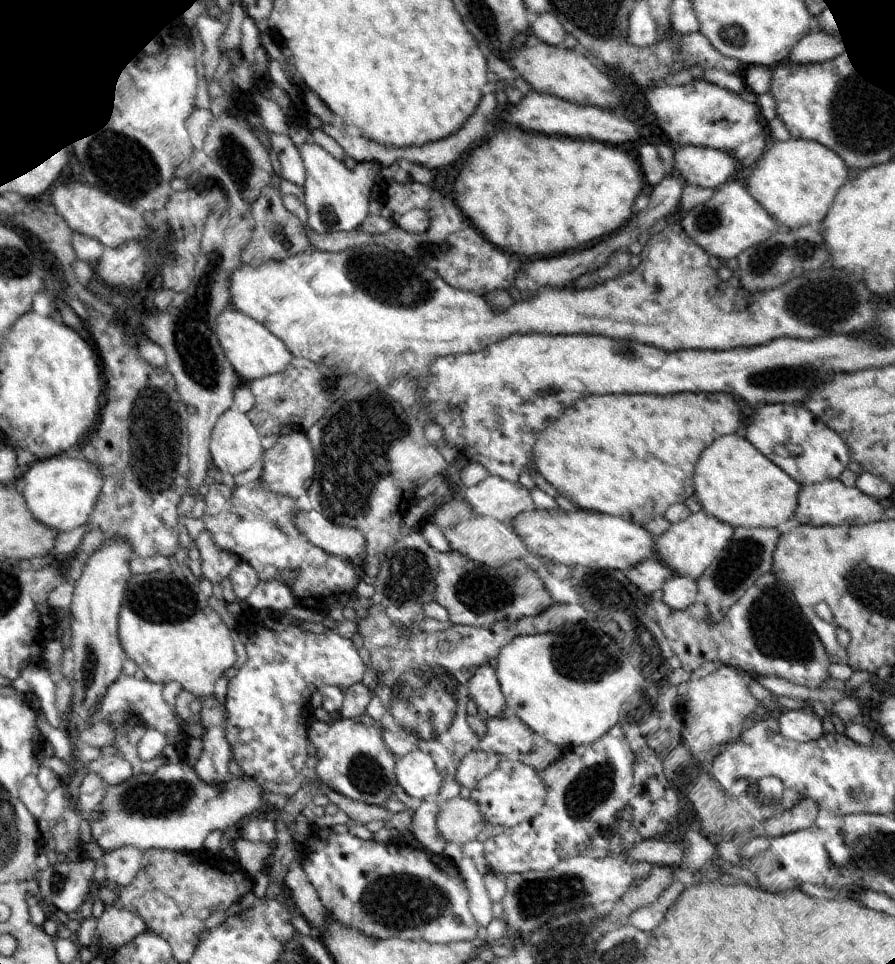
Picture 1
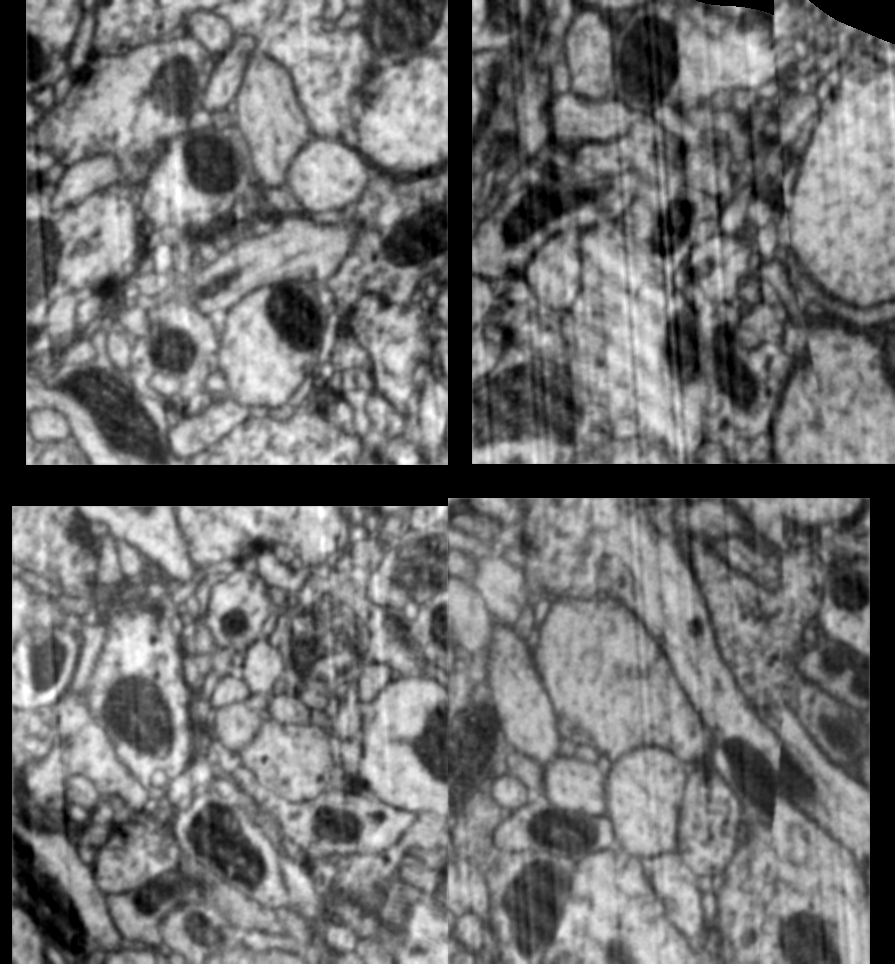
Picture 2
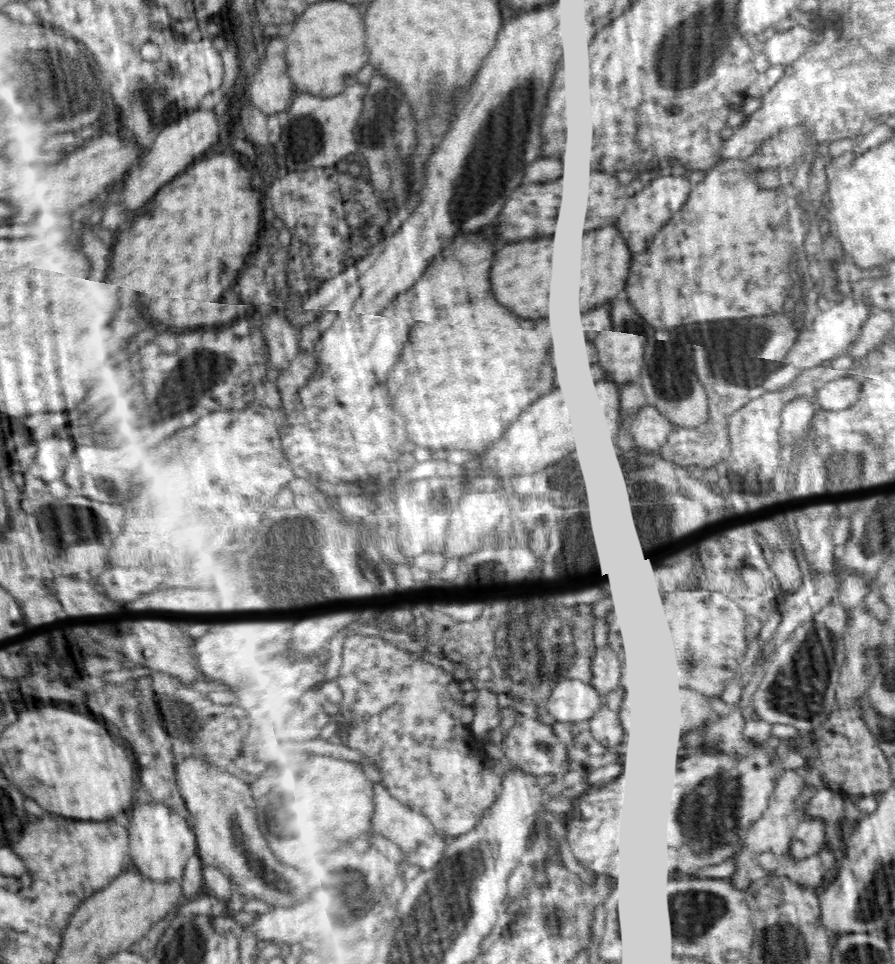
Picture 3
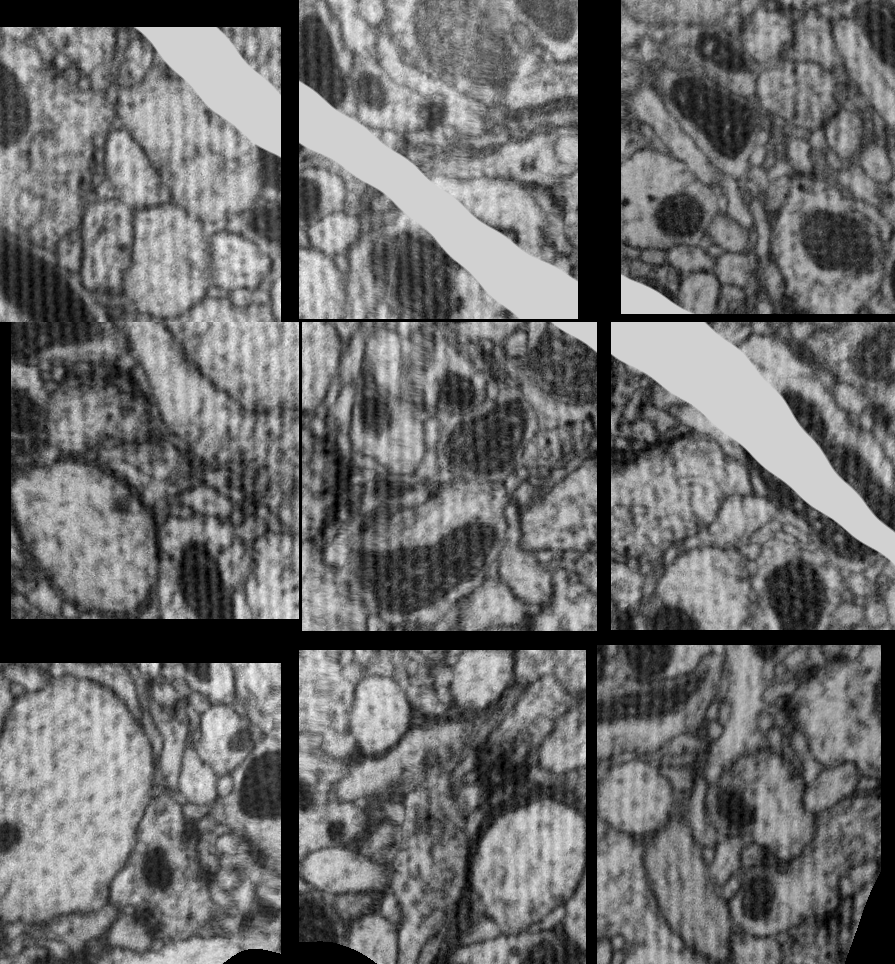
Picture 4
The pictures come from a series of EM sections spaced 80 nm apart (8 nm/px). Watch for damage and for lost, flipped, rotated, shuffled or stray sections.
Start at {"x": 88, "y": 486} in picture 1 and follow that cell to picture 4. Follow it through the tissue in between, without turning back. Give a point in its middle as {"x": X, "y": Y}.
{"x": 633, "y": 797}

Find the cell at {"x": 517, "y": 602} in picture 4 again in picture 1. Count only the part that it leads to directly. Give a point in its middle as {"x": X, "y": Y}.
{"x": 289, "y": 466}

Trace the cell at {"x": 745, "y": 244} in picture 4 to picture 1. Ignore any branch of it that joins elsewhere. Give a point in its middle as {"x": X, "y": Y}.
{"x": 460, "y": 820}

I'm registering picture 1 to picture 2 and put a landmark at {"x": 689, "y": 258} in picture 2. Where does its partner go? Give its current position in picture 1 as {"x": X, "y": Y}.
{"x": 312, "y": 229}

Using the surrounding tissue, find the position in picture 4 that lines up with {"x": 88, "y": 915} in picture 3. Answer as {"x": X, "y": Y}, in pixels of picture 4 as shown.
{"x": 663, "y": 895}

